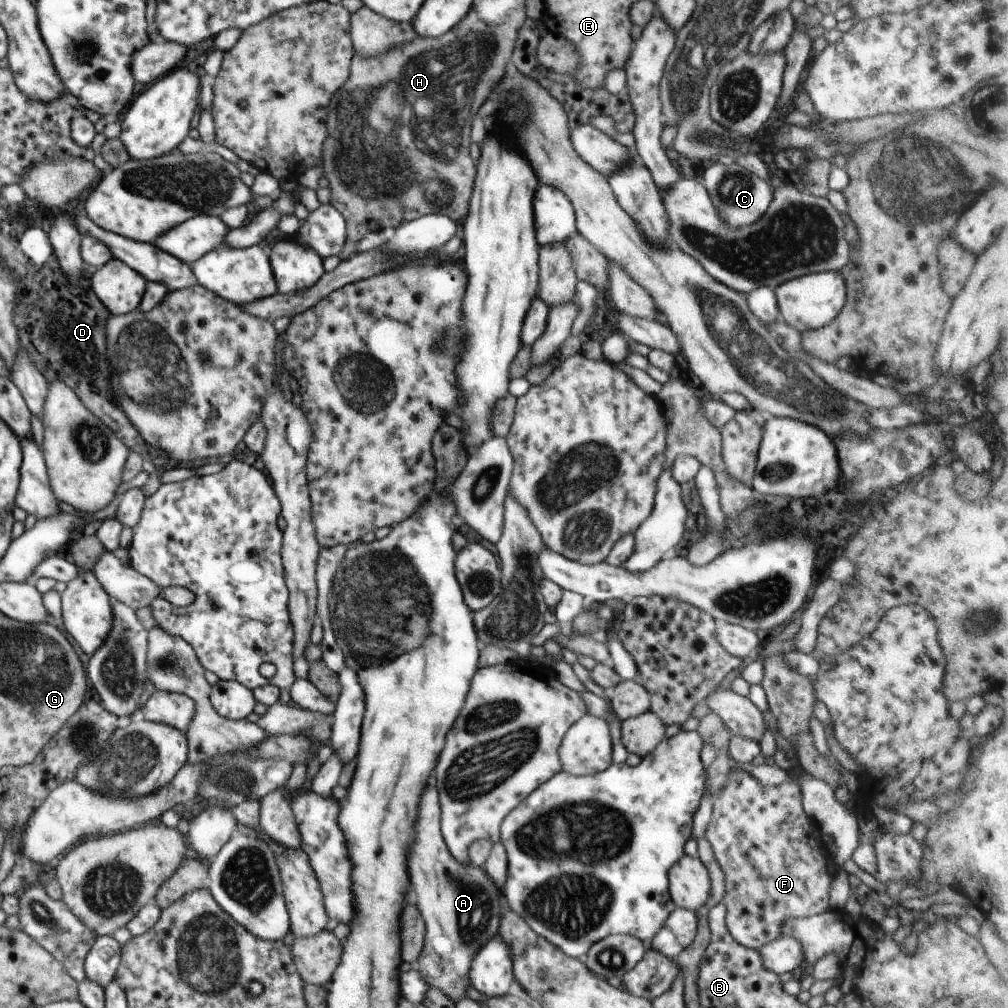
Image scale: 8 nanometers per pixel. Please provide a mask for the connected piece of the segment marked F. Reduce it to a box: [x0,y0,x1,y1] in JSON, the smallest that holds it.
[705,767,832,951]

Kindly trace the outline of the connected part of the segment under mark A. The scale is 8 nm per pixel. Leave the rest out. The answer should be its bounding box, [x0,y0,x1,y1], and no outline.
[408,786,504,1004]

